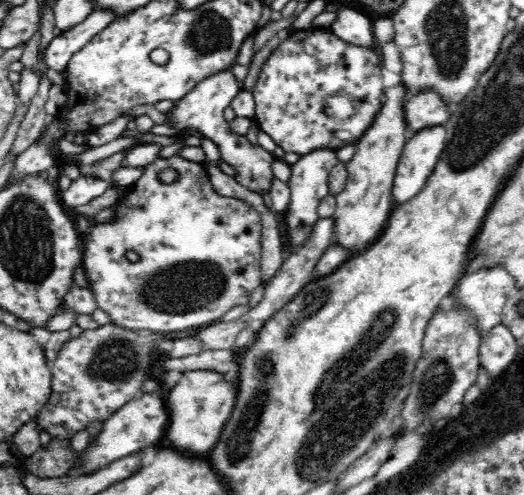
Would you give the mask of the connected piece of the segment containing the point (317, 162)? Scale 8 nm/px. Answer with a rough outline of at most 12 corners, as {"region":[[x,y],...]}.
{"region":[[335,149],[301,155],[287,182],[286,246],[294,251],[320,219]]}

